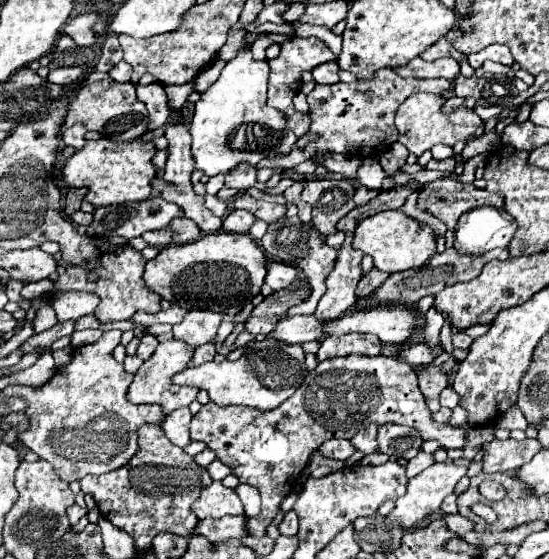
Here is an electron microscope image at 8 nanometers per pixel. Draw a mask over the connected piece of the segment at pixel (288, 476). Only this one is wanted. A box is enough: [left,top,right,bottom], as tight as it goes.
[190,354,466,536]

